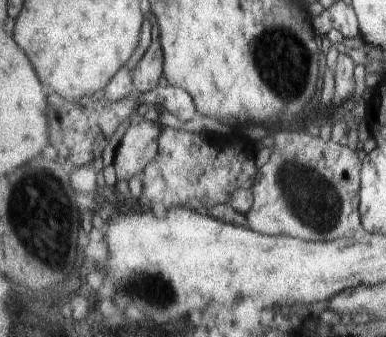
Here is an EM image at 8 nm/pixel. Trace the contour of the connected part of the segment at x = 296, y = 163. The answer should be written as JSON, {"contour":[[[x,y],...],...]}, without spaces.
{"contour":[[[307,129],[297,132],[291,132],[288,130],[279,131],[274,135],[275,147],[269,161],[261,167],[261,172],[258,175],[257,184],[253,187],[256,194],[256,203],[254,209],[249,213],[251,227],[256,231],[281,236],[291,235],[294,237],[302,238],[303,240],[315,241],[315,242],[331,242],[338,241],[338,239],[344,239],[344,237],[362,237],[365,232],[365,225],[363,222],[363,213],[361,210],[362,199],[362,186],[363,186],[363,169],[365,166],[365,159],[362,160],[360,153],[357,149],[352,149],[342,143],[336,143],[330,138],[328,141],[324,141],[324,137],[312,135]]]}

